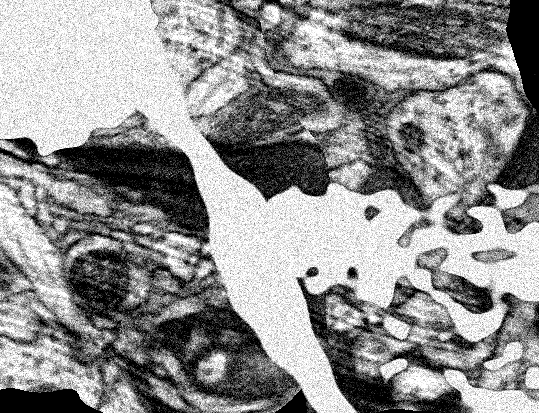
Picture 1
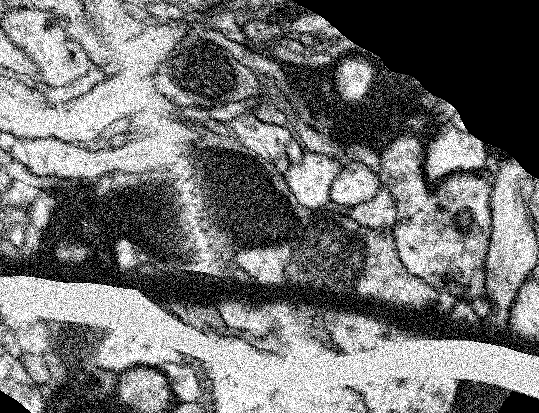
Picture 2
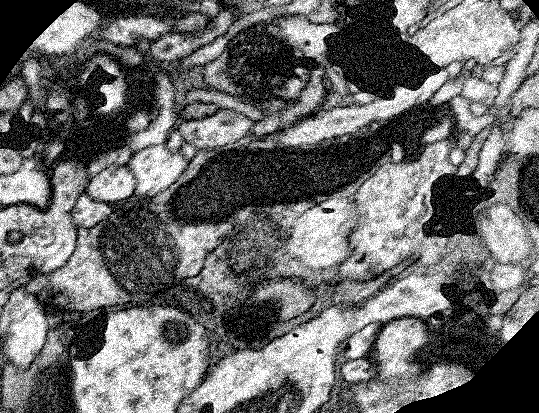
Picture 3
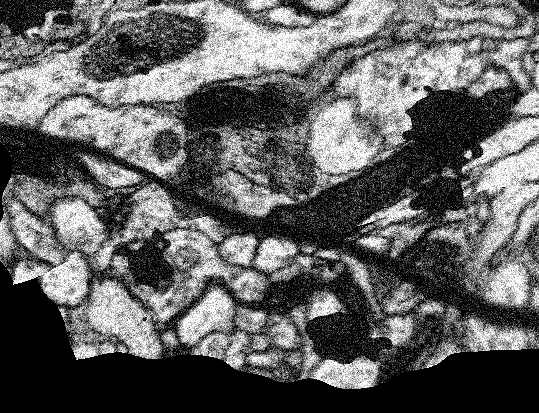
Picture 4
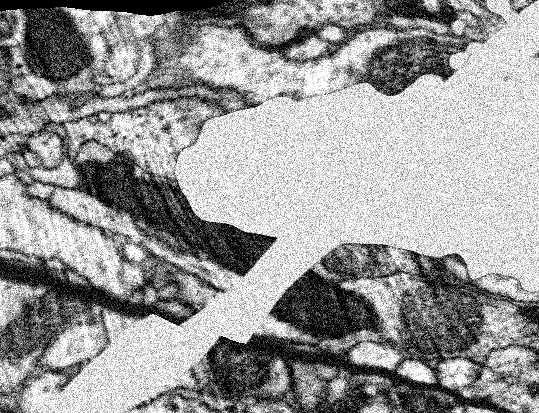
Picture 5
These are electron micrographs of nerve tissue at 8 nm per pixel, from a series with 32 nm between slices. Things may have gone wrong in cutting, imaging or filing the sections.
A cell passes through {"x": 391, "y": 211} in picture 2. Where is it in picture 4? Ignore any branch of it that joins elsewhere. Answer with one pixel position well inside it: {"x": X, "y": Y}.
{"x": 240, "y": 249}

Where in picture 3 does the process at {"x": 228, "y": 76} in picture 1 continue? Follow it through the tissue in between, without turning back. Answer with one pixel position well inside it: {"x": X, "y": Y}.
{"x": 322, "y": 230}

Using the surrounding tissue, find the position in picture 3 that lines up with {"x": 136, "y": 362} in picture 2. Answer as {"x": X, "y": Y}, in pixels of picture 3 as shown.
{"x": 406, "y": 313}

